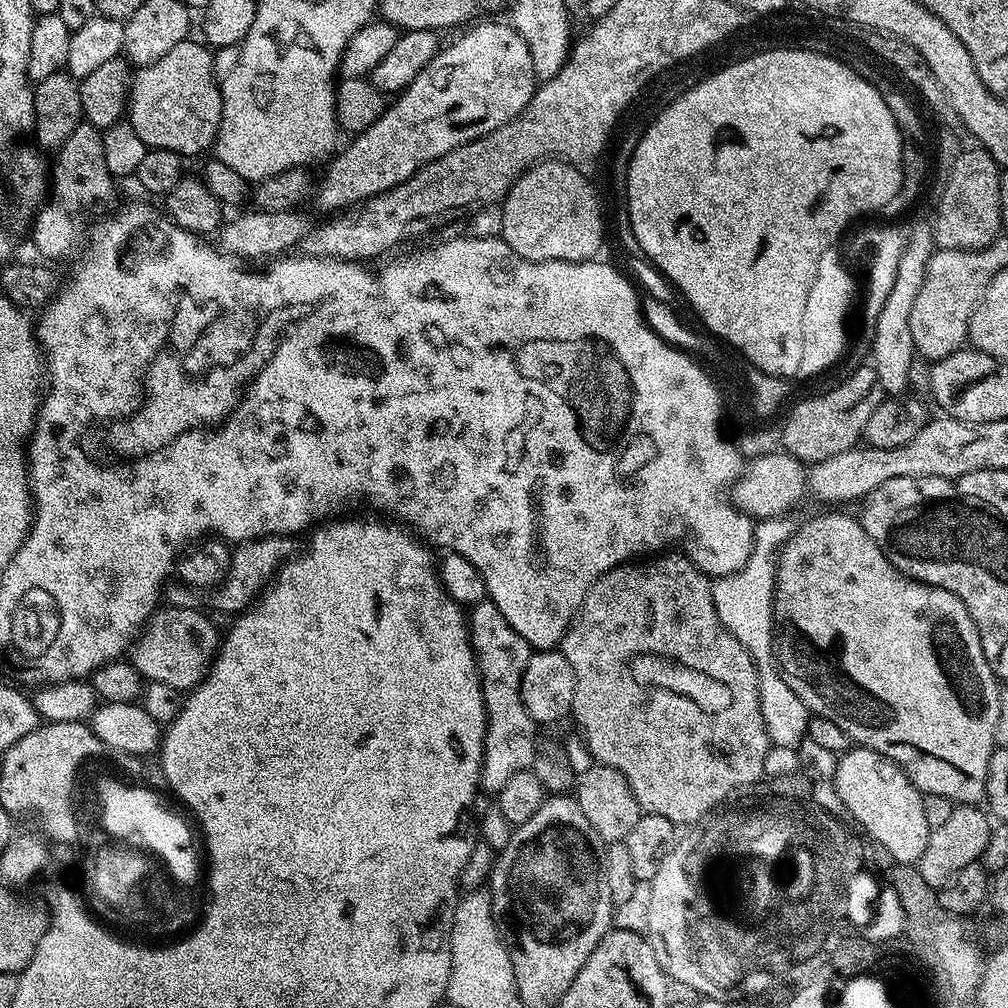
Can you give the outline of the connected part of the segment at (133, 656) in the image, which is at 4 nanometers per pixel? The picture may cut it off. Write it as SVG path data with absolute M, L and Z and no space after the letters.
M164 606L153 615L144 626L143 632L136 638L130 649L130 662L140 671L140 675L148 682L166 682L166 686L174 686L181 690L191 690L202 683L212 667L213 659L219 649L221 633L216 633L212 620L203 616L200 608L174 608Z

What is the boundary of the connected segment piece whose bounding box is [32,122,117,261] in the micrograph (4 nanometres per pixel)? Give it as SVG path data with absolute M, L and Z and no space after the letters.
M82 122L55 153L56 165L53 163L50 168L50 191L35 213L36 221L32 224L32 244L38 255L45 256L40 257L45 261L64 260L72 255L75 257L85 247L90 232L90 224L88 228L88 220L84 215L96 212L99 208L113 207L117 181L106 166L103 141L101 129Z

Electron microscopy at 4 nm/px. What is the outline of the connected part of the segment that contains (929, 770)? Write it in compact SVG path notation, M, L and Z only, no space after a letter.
M828 510L825 516L816 516L813 520L808 520L804 525L797 527L790 539L780 548L776 557L776 593L772 599L772 650L776 657L777 665L782 674L782 678L786 682L786 686L790 686L790 690L794 690L794 694L798 694L798 698L802 698L802 702L806 705L812 716L821 716L822 718L830 718L830 722L842 729L848 735L849 741L853 745L863 746L874 750L878 754L882 754L888 760L895 762L901 770L910 778L910 782L924 796L941 796L956 804L974 804L979 805L984 800L984 791L986 790L986 770L990 766L990 758L992 753L998 747L996 739L996 731L998 730L998 722L1000 721L1000 693L1001 685L996 679L996 675L990 670L990 662L986 662L986 654L982 654L982 642L978 638L978 630L974 626L974 622L970 618L970 614L966 610L966 606L962 606L962 602L954 594L950 594L950 590L942 590L938 586L930 586L923 584L917 580L910 580L903 576L900 571L890 562L890 558L886 558L886 554L882 554L882 550L874 542L874 538L870 538L870 534L866 534L863 523L859 519L856 520L852 516L847 516L844 510Z

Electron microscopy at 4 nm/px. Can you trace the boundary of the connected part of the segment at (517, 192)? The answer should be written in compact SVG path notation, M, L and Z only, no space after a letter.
M555 158L541 160L522 174L502 201L499 235L521 260L591 260L604 244L604 212L585 173Z

